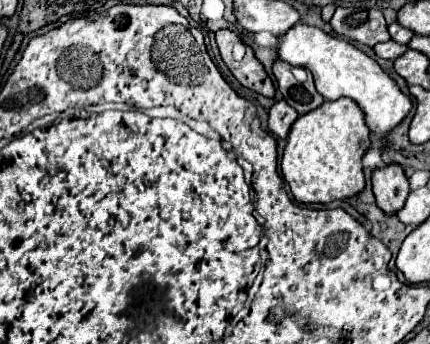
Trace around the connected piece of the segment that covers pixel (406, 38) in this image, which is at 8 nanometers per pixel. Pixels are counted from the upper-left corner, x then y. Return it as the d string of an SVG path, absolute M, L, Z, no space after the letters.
M392 23L392 25L388 25L388 31L390 31L392 39L394 39L396 43L402 43L402 45L408 45L408 43L410 43L410 39L412 39L412 35L414 35L410 29L404 29L404 27L400 27L398 23Z

